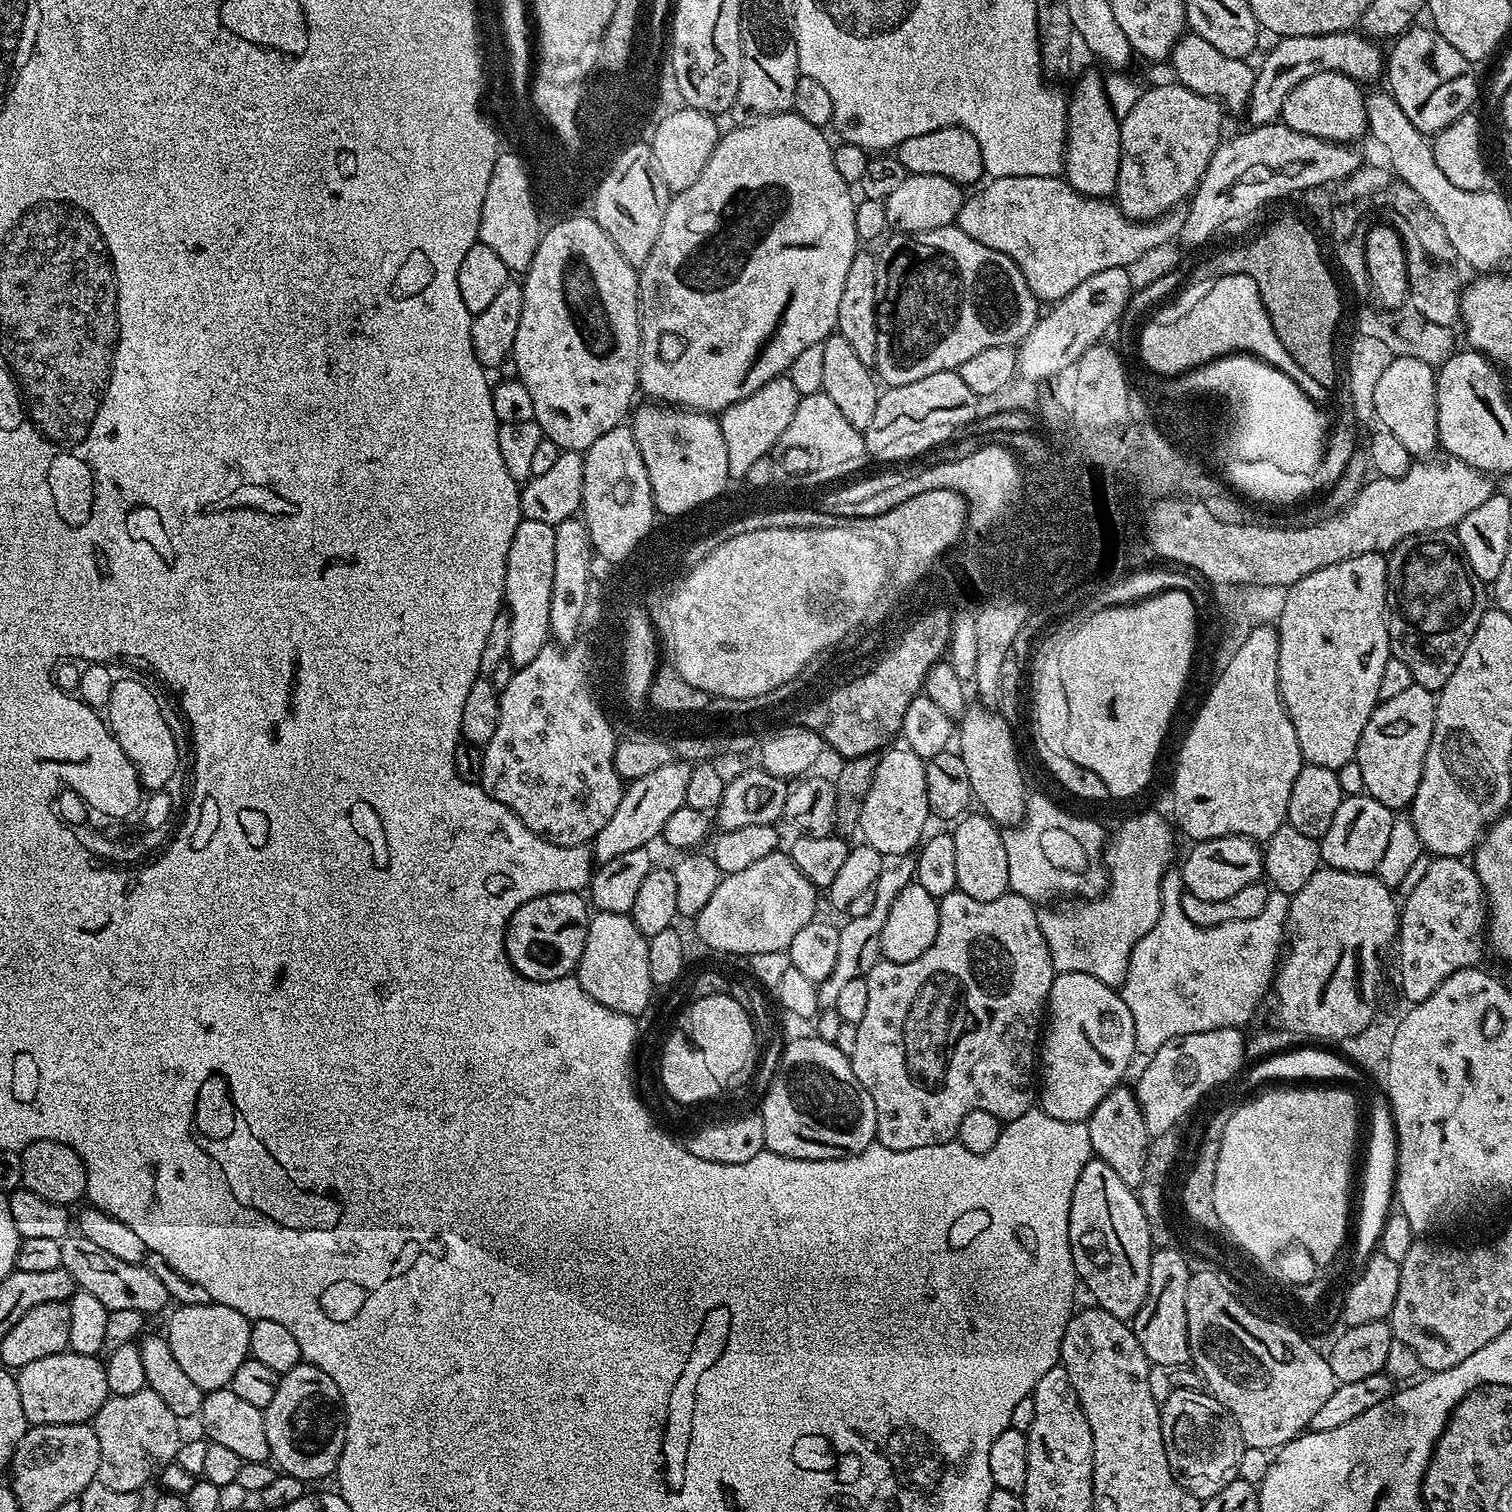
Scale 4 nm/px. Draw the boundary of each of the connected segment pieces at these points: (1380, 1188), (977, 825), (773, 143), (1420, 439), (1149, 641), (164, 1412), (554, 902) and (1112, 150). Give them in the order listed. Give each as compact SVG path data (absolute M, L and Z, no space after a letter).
M1380 1094L1370 1112L1370 1132L1368 1134L1368 1148L1362 1174L1362 1188L1360 1190L1360 1214L1356 1228L1356 1244L1360 1248L1375 1249L1379 1245L1382 1226L1392 1211L1395 1195L1397 1168L1397 1134L1395 1120L1392 1116L1391 1105L1387 1097Z
M984 814L965 815L955 821L951 829L954 838L954 870L958 874L956 883L959 891L970 894L970 898L978 898L978 902L994 902L994 898L1009 895L1006 866L1006 846L1001 829L992 819Z
M793 111L779 112L773 116L764 116L760 120L750 120L747 124L732 126L729 132L727 129L721 135L714 154L710 154L710 162L706 162L702 175L698 177L698 182L694 182L694 186L686 186L686 190L675 193L669 199L666 218L662 222L658 242L654 246L654 250L650 250L650 258L646 258L643 268L639 269L638 272L640 278L640 382L638 388L643 395L644 392L648 395L645 397L656 402L663 402L668 406L683 406L698 412L719 414L734 402L754 394L754 390L758 390L758 386L766 386L766 382L770 382L774 377L785 375L790 362L794 362L794 358L798 358L798 354L802 354L802 350L806 350L806 346L823 344L829 336L837 331L836 319L838 318L838 302L842 298L842 285L846 282L850 262L854 262L854 254L858 250L858 241L854 230L854 214L856 213L857 201L852 200L853 189L842 178L842 174L838 174L838 169L834 166L834 158L832 157L833 145L828 144L828 140L824 135L825 133L821 129L814 127L810 122L806 122L806 118L802 118L797 112Z
M1397 356L1383 371L1373 390L1375 419L1402 442L1412 458L1428 458L1437 451L1436 372L1425 362Z
M1170 589L1129 604L1098 609L1094 614L1094 619L1090 621L1090 626L1084 623L1081 636L1072 638L1066 650L1066 658L1063 659L1062 666L1062 683L1068 684L1070 722L1064 753L1074 762L1078 762L1078 766L1086 766L1086 770L1094 770L1094 774L1098 774L1098 778L1102 778L1102 782L1106 782L1109 797L1136 796L1152 780L1152 771L1156 768L1156 759L1160 756L1160 748L1164 748L1166 744L1160 736L1160 732L1164 732L1164 720L1168 720L1168 712L1172 712L1172 700L1176 700L1176 692L1180 692L1180 680L1184 680L1184 668L1189 667L1190 643L1198 636L1196 604L1192 599L1194 596L1191 592L1182 589Z
M145 1386L138 1390L138 1394L126 1394L125 1396L109 1395L108 1401L100 1407L98 1414L91 1421L94 1434L98 1436L98 1474L96 1480L102 1486L110 1490L122 1490L123 1492L140 1492L143 1484L148 1484L159 1477L166 1465L173 1463L182 1443L180 1436L181 1421L172 1413L170 1406L158 1398Z
M554 890L545 896L530 898L514 914L504 935L506 954L523 976L538 982L571 977L586 946L590 908L579 891Z
M1088 72L1067 97L1067 134L1064 136L1063 179L1082 196L1108 198L1116 191L1120 165L1120 122L1108 97L1105 77Z

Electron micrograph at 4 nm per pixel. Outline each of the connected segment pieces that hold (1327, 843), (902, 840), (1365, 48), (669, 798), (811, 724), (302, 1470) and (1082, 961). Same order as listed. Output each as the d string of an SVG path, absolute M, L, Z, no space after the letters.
M1367 794L1345 796L1334 814L1334 822L1330 822L1330 830L1326 830L1326 834L1318 841L1321 861L1329 868L1347 872L1375 873L1378 862L1382 862L1382 853L1386 851L1386 841L1390 838L1390 826L1393 819L1393 809L1382 806L1382 802L1378 802L1372 796Z
M889 747L879 757L876 773L862 806L858 829L859 835L864 835L861 836L863 843L878 850L885 858L909 855L921 843L925 835L924 823L930 820L924 760L908 747L896 747Z
M1359 30L1335 32L1334 34L1310 34L1309 36L1286 36L1275 41L1276 45L1264 56L1256 68L1254 90L1250 90L1250 102L1246 109L1248 124L1274 124L1281 119L1280 111L1294 86L1306 78L1323 72L1340 72L1351 80L1381 79L1386 60L1380 56L1381 45L1373 37Z
M674 758L659 770L650 770L650 774L631 781L618 802L618 810L614 810L614 818L610 818L610 822L606 822L606 826L596 835L595 859L605 864L610 862L610 858L618 858L618 854L630 854L630 850L651 845L651 840L663 833L670 814L685 807L686 781L690 779L691 769L691 763Z
M944 610L920 620L904 637L900 647L871 676L857 680L851 687L836 692L831 699L816 704L812 712L804 716L803 727L814 730L827 747L838 751L846 760L887 749L901 735L907 707L912 699L921 695L926 674L947 653L951 633L952 618Z
M313 1364L294 1366L281 1375L274 1399L262 1411L268 1454L283 1475L311 1482L335 1473L346 1442L346 1414L342 1394L330 1374L322 1374Z
M1144 812L1141 816L1130 817L1113 836L1111 833L1107 841L1102 859L1108 870L1108 886L1103 895L1076 902L1080 904L1048 908L1040 912L1042 934L1046 938L1046 946L1057 973L1090 974L1090 978L1098 978L1098 982L1106 982L1106 986L1115 989L1123 985L1134 946L1160 917L1162 882L1164 875L1173 867L1172 851L1176 848L1176 840L1172 837L1174 828L1169 821L1168 824L1156 812Z

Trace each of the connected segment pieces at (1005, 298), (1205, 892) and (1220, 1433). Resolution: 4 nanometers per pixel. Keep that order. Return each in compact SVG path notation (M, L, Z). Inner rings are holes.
M960 228L892 234L880 246L876 258L878 350L874 368L885 385L918 382L926 374L958 370L962 362L974 358L981 350L990 350L990 346L1019 345L1042 315L1041 301L1030 290L1019 266L1006 254L974 242Z
M1223 836L1202 840L1191 845L1184 865L1178 868L1183 891L1194 898L1206 898L1206 902L1218 902L1238 894L1242 886L1250 886L1261 879L1264 870L1264 854L1261 845L1244 836Z
M1173 1387L1169 1398L1160 1405L1160 1421L1170 1474L1174 1474L1176 1481L1190 1494L1206 1501L1241 1475L1240 1463L1246 1453L1242 1430L1238 1430L1238 1422L1234 1422L1226 1406L1207 1391Z

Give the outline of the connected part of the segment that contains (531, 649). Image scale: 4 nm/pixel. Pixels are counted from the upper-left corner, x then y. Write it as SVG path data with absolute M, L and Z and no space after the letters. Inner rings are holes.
M521 519L518 530L514 530L514 542L510 544L504 587L506 611L512 616L508 660L513 669L526 666L526 662L538 658L538 650L542 650L550 642L555 569L555 527L546 522Z

